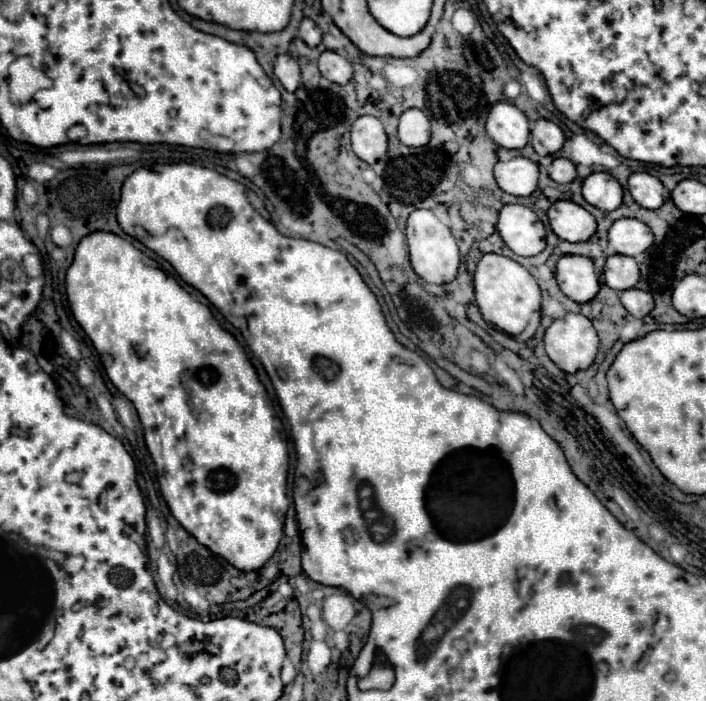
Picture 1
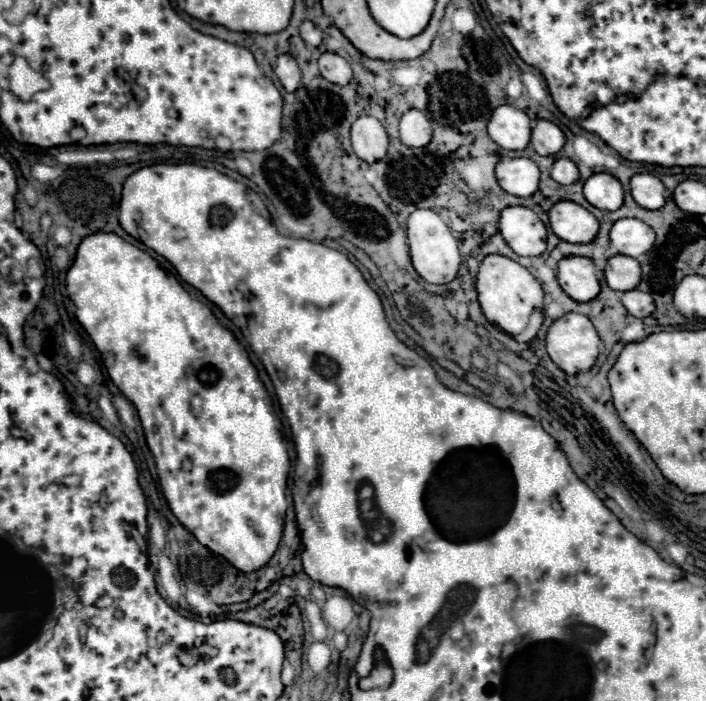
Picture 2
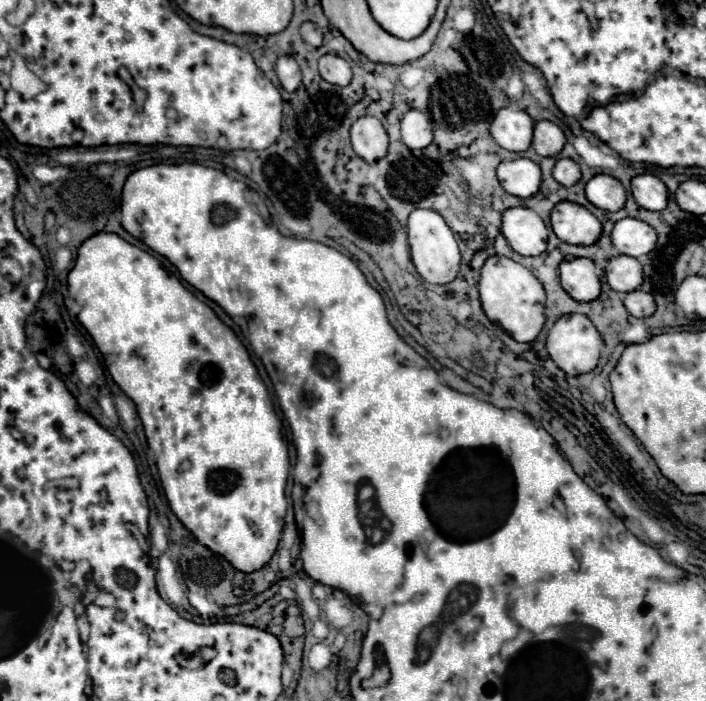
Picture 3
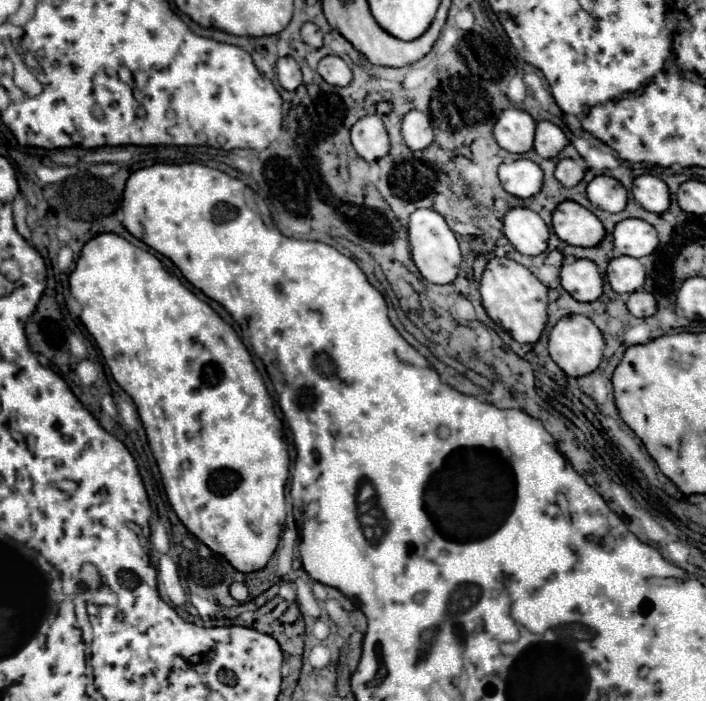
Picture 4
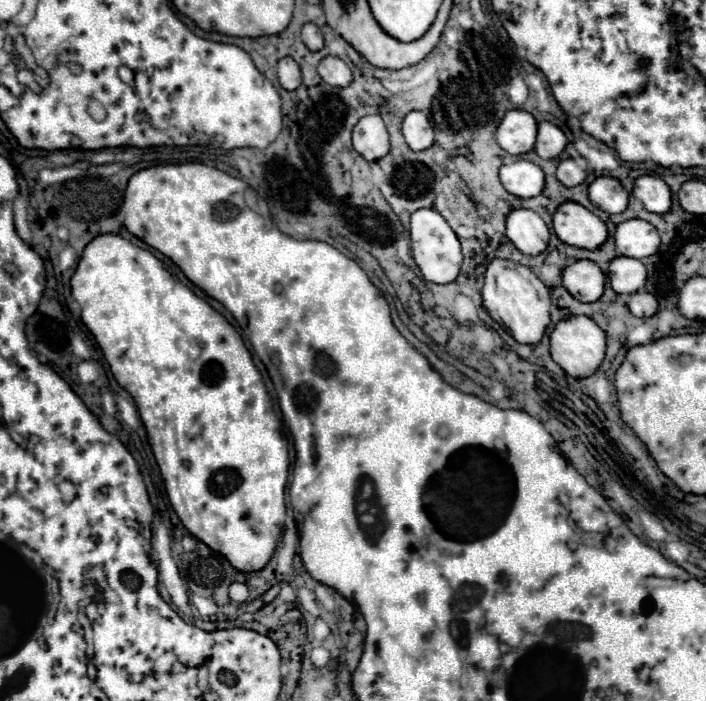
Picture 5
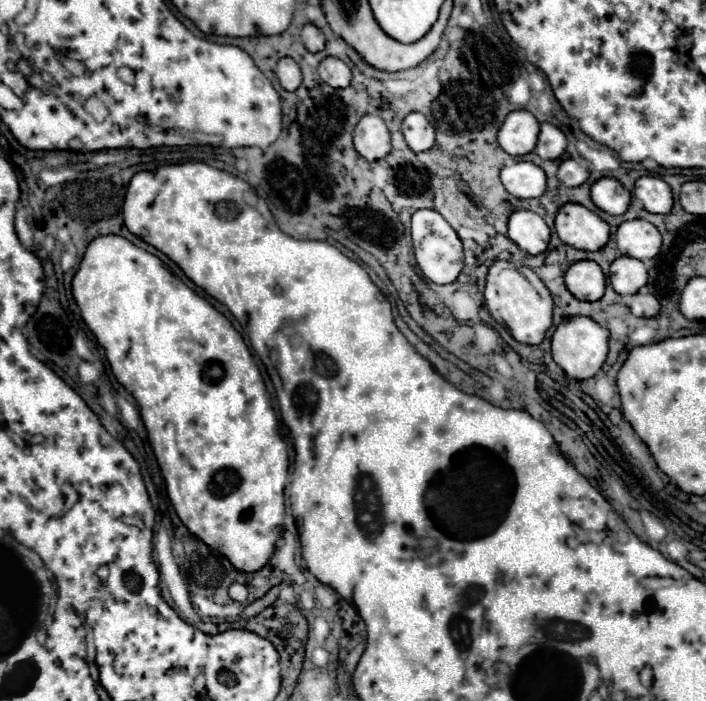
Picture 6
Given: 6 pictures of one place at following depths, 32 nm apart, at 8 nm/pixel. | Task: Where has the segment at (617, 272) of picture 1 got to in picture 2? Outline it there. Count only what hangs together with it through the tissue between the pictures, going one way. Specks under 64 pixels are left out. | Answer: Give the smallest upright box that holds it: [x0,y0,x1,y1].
[604,256,640,292]

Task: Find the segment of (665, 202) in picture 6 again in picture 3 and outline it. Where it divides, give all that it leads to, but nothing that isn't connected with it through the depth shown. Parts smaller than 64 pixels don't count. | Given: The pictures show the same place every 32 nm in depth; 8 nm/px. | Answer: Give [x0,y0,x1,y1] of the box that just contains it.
[632,174,668,212]

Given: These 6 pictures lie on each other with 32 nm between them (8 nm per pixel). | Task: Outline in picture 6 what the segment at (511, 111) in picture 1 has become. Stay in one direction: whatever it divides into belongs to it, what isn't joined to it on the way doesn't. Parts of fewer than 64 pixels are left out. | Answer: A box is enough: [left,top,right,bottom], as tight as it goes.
[498,110,540,156]

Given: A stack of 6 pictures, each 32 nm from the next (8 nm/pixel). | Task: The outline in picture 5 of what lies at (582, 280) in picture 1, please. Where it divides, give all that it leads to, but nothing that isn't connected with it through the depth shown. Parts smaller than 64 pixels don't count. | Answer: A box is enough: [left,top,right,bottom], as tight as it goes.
[562,260,604,302]

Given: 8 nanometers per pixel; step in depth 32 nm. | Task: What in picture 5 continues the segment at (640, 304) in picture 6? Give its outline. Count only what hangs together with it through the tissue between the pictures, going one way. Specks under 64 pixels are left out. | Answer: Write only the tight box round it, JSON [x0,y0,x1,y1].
[628,292,658,316]

